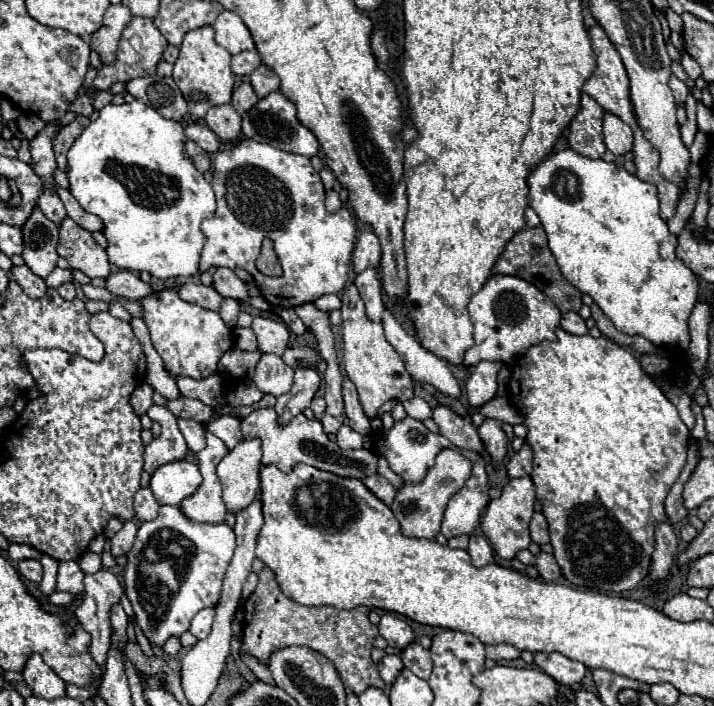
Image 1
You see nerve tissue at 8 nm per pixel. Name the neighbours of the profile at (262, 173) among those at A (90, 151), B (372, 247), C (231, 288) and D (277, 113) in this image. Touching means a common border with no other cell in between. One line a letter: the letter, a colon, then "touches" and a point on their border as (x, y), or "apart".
A: touches (203, 221)
B: touches (352, 252)
C: touches (222, 266)
D: touches (275, 147)

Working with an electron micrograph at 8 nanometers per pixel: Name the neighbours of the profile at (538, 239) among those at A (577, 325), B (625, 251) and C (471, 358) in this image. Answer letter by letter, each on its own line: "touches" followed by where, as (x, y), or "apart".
A: touches (569, 310)
B: touches (558, 266)
C: touches (534, 285)

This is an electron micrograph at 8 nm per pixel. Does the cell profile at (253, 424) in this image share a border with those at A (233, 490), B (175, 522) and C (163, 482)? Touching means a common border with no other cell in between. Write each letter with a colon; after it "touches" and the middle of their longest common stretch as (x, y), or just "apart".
A: touches (260, 446)
B: apart
C: apart

